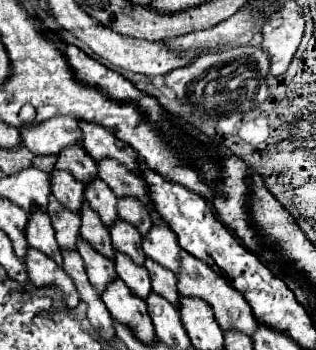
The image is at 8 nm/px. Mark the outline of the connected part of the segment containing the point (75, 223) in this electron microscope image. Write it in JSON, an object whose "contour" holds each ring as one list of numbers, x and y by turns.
{"contour":[[53,196,49,198,49,208,47,214,51,216,53,228,55,228,55,238,63,250,75,250,77,240,79,240,79,228,81,228,81,218,75,212,69,212,63,208]]}

